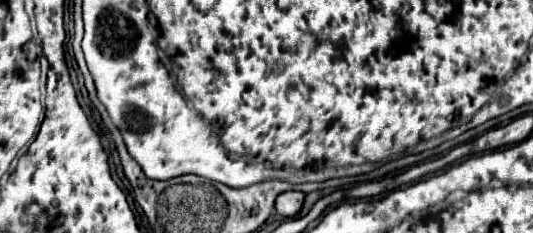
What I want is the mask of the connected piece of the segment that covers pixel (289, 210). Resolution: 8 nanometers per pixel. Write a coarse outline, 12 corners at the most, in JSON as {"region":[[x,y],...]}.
{"region":[[282,192],[276,198],[280,216],[294,216],[304,202],[302,192]]}

